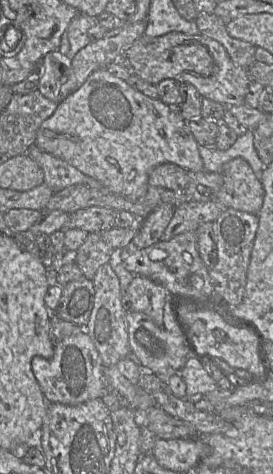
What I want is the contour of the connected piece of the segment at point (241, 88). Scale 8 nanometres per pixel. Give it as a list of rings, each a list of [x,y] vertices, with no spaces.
[[[169,32],[163,36],[141,36],[128,46],[121,60],[146,82],[158,85],[162,80],[174,79],[178,83],[193,85],[202,98],[225,106],[244,104],[251,77],[248,68],[236,65],[218,41],[202,34],[187,35]]]

